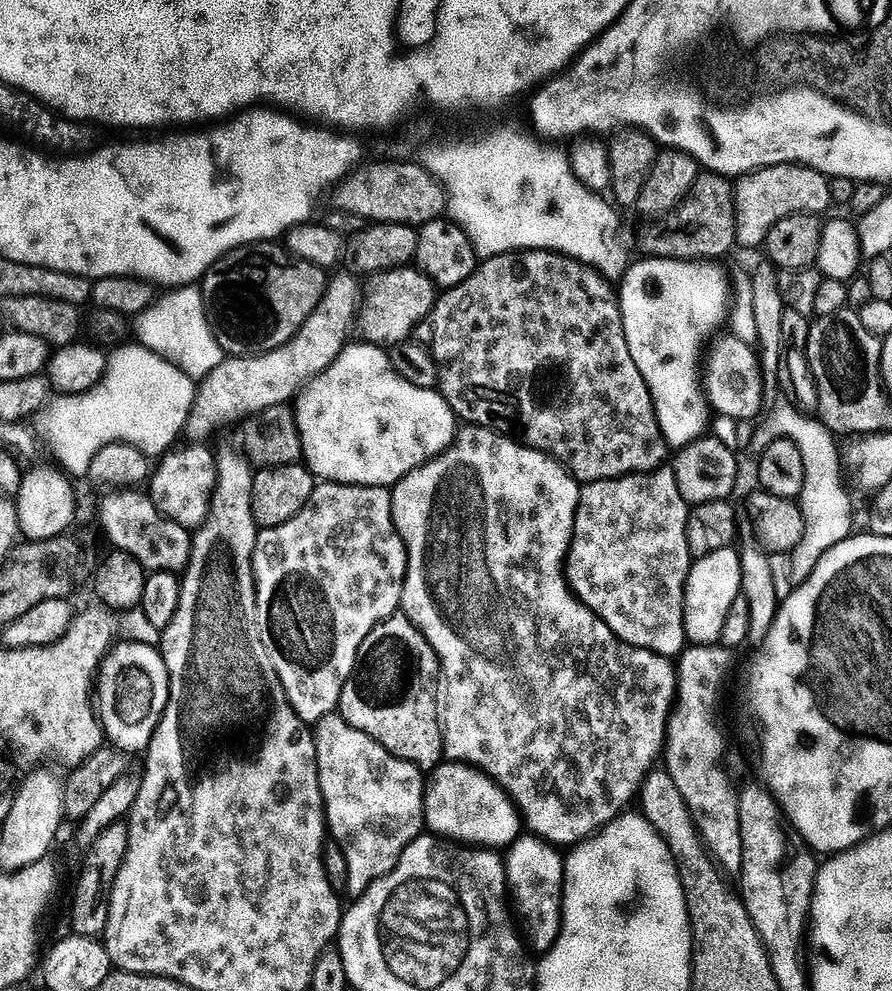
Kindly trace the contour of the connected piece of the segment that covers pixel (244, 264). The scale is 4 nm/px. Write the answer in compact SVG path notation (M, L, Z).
M252 242L242 248L229 251L217 264L204 273L202 291L210 305L212 333L222 341L229 357L262 356L276 351L299 334L303 324L312 314L328 288L330 276L327 271L292 255L287 247L276 242Z

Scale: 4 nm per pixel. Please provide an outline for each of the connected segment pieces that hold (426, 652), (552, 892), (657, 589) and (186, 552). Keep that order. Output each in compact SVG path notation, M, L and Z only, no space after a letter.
M397 614L382 622L368 636L370 647L363 653L362 663L346 682L338 715L354 730L362 730L399 760L409 760L421 770L435 770L445 759L442 724L442 669L430 642L407 616Z
M524 834L524 835L521 835L520 839L519 840L515 840L515 842L510 845L510 847L507 849L507 852L506 852L506 867L507 867L507 870L508 870L508 887L510 889L510 896L511 896L511 899L514 901L514 908L515 908L515 911L518 913L518 916L519 916L519 912L520 911L520 916L519 916L519 919L522 921L522 924L523 924L523 920L524 919L524 924L526 927L528 927L528 936L527 936L527 939L530 941L530 944L531 944L531 940L532 939L532 944L531 944L531 947L533 949L535 949L534 947L537 948L538 952L537 953L540 953L540 954L543 954L543 953L546 953L548 952L549 950L552 949L552 947L555 946L556 944L556 940L558 939L558 937L560 937L560 921L564 919L564 862L565 862L565 857L563 855L559 856L558 853L556 852L559 852L559 851L556 851L556 850L550 850L550 845L548 843L547 840L541 840L539 836L533 836L531 834Z
M668 466L654 472L637 472L630 476L620 476L617 480L603 480L583 485L580 489L580 509L574 522L572 545L566 561L569 589L575 592L576 599L581 604L585 604L595 616L602 618L602 622L606 622L606 626L610 626L610 630L614 630L616 637L624 643L635 648L645 648L658 656L667 658L679 657L689 643L686 622L684 621L684 595L688 586L688 576L691 574L694 563L688 541L689 515L690 505L684 500L682 492L676 484L673 469Z
M112 490L100 500L100 524L113 549L142 562L149 573L183 573L191 561L193 533L160 512L151 495L140 490Z

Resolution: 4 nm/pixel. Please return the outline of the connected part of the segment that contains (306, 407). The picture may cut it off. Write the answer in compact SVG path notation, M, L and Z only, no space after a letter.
M349 343L340 357L299 397L300 409L295 410L294 416L299 423L307 467L321 481L391 489L453 447L448 436L457 439L458 417L439 391L419 389L400 377L383 347L359 343Z

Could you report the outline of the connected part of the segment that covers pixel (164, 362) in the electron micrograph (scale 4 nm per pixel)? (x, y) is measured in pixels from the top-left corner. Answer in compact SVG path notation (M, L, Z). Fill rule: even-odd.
M120 346L111 353L107 372L100 384L80 395L65 395L52 416L52 446L69 477L87 477L93 458L111 444L132 444L149 458L160 458L175 445L194 415L197 385L169 359L148 348Z

